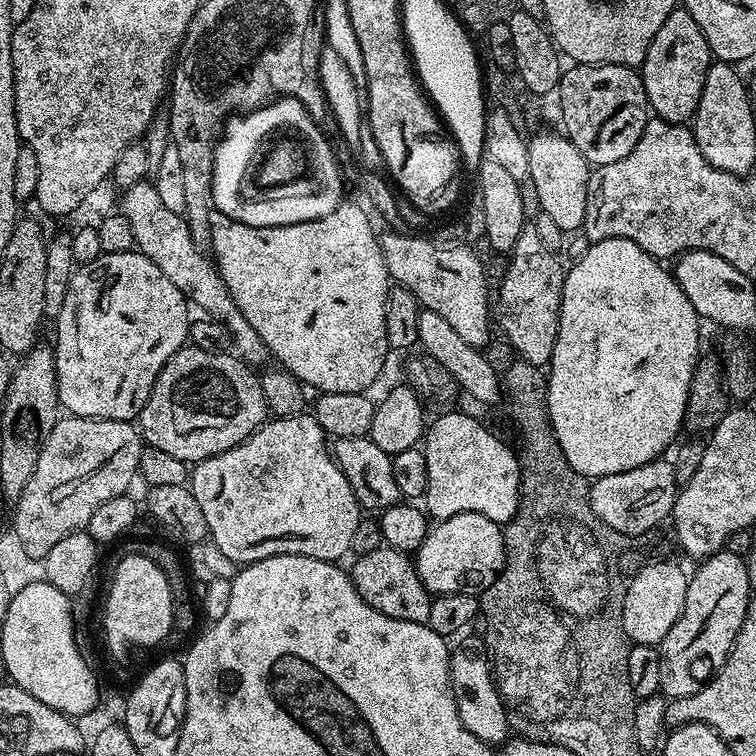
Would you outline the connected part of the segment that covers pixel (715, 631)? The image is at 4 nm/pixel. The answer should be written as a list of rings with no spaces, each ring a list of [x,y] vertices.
[[[721,550],[701,559],[699,564],[700,569],[688,577],[686,606],[682,606],[678,622],[670,626],[670,634],[658,646],[660,692],[668,698],[694,694],[716,675],[738,638],[738,630],[742,630],[748,601],[754,592],[742,556]]]

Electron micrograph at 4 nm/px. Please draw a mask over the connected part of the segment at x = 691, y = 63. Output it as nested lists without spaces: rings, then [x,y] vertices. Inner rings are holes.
[[[682,6],[676,7],[670,18],[662,22],[662,30],[654,34],[654,42],[650,42],[642,65],[649,109],[659,119],[668,120],[671,124],[691,121],[696,115],[708,66],[713,60],[702,30],[698,30],[698,22],[694,22],[694,18],[690,18],[690,14]]]

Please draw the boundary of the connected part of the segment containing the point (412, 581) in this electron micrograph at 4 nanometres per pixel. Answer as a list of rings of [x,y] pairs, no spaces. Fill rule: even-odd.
[[[381,546],[378,550],[370,550],[370,554],[356,556],[353,561],[350,575],[354,586],[364,601],[374,606],[374,610],[406,622],[428,623],[433,597],[418,578],[413,557],[409,553]]]

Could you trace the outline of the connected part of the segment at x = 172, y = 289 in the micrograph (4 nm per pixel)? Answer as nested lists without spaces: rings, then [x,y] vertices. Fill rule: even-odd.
[[[138,250],[119,252],[118,254],[105,252],[98,258],[91,260],[89,264],[79,265],[73,271],[68,289],[66,290],[61,313],[58,314],[54,321],[54,329],[57,332],[56,395],[58,397],[59,407],[65,413],[74,416],[89,416],[95,420],[135,421],[139,417],[140,411],[144,408],[146,398],[150,394],[150,390],[154,386],[154,382],[158,378],[162,366],[177,350],[185,347],[188,340],[188,326],[190,323],[188,308],[190,309],[190,304],[189,301],[185,300],[182,290],[178,290],[178,286],[174,286],[174,282],[170,282],[170,278],[166,278],[166,274],[162,274],[162,270],[158,270],[158,266],[154,266],[154,262],[150,262],[150,258],[146,258]]]

